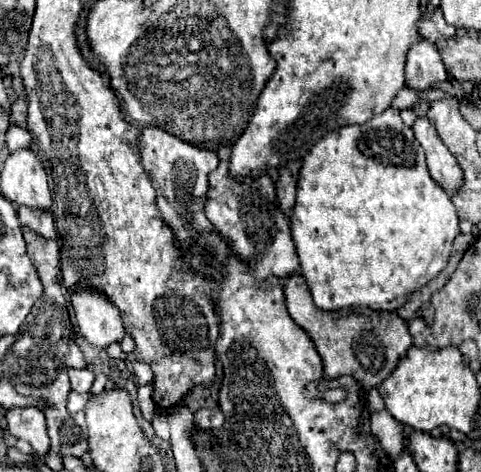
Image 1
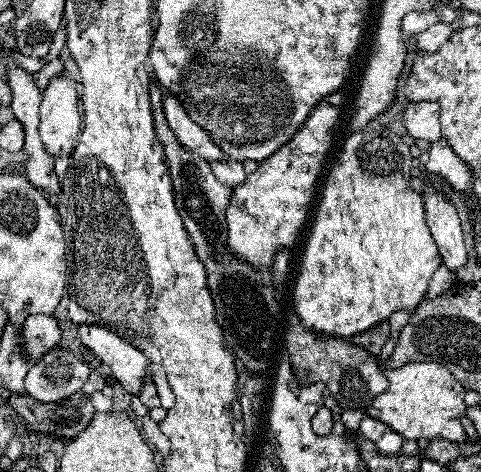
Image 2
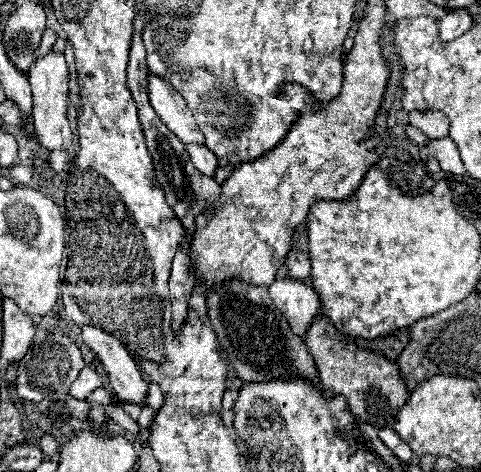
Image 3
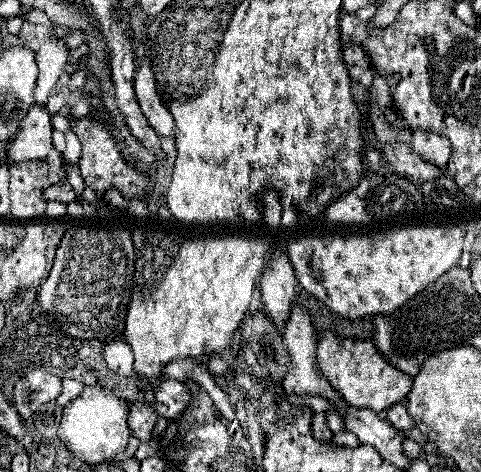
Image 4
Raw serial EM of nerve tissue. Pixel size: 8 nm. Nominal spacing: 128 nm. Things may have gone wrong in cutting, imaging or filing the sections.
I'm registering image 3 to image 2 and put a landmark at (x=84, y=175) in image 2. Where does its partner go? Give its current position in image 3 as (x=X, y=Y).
(x=76, y=179)

